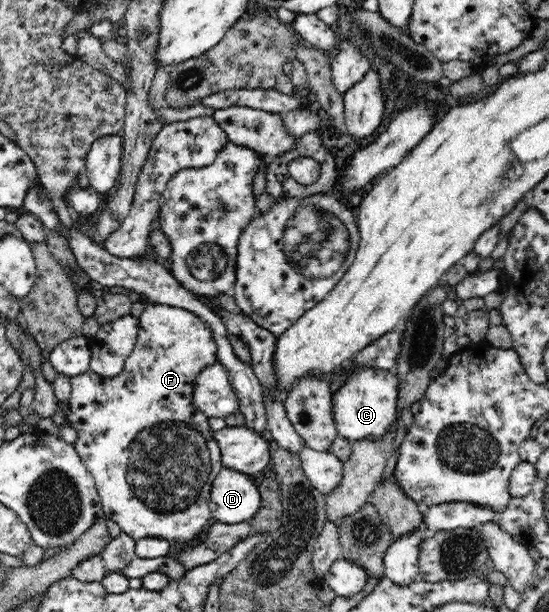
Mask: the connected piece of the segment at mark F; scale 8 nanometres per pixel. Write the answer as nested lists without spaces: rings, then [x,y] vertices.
[[[161,304],[146,305],[144,311],[138,317],[138,322],[139,329],[135,347],[131,355],[125,358],[123,369],[115,377],[101,376],[101,374],[97,374],[90,369],[81,373],[81,375],[70,378],[72,390],[68,397],[69,413],[67,413],[66,423],[77,431],[77,438],[79,439],[77,439],[74,449],[83,460],[86,469],[95,479],[105,519],[115,521],[125,535],[133,537],[135,540],[159,537],[160,539],[167,539],[171,544],[174,542],[193,542],[193,539],[199,533],[203,533],[205,525],[209,523],[209,519],[212,517],[211,507],[209,507],[210,491],[213,481],[224,467],[221,462],[221,451],[214,437],[216,432],[209,426],[210,418],[204,415],[193,402],[193,391],[195,391],[197,377],[199,377],[201,369],[205,369],[205,367],[218,361],[218,349],[212,334],[212,328],[194,313],[180,307]]]

